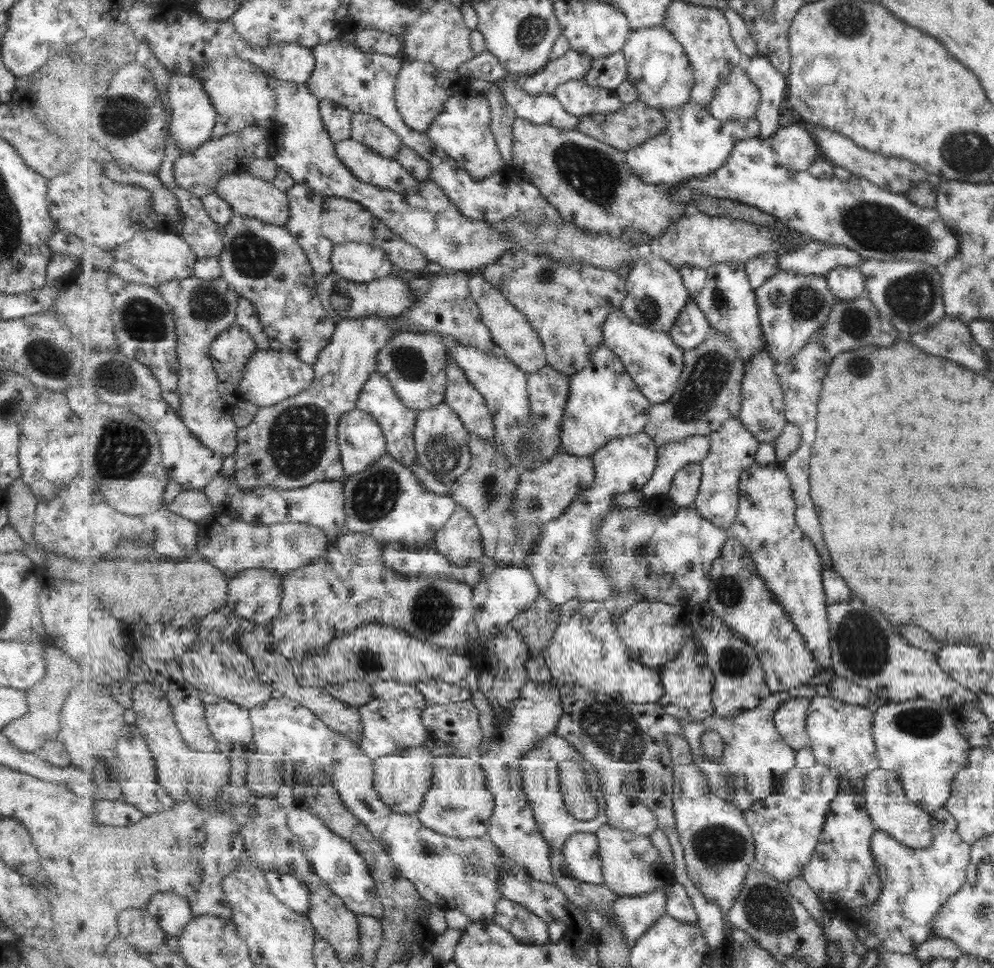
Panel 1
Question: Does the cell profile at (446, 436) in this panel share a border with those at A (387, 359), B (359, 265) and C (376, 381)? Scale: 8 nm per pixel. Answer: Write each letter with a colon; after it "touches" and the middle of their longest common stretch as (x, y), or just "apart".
A: touches (431, 407)
B: apart
C: touches (415, 437)

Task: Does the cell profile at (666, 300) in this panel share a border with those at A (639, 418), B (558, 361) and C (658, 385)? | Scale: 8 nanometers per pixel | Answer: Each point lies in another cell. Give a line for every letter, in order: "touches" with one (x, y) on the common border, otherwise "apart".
A: apart
B: touches (627, 292)
C: touches (640, 323)

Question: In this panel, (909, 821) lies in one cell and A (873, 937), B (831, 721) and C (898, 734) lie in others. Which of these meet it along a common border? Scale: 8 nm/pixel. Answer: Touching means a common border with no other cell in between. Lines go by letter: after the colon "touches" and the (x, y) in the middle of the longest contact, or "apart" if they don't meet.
A: touches (899, 842)
B: touches (866, 778)
C: touches (903, 789)

